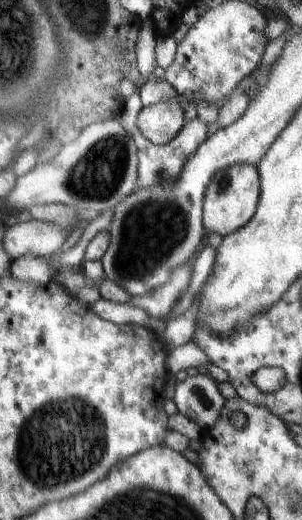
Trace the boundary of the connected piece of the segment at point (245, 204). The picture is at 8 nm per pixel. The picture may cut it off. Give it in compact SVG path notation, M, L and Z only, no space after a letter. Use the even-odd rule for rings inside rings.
M236 163L220 169L210 179L203 200L203 225L208 233L218 233L227 237L248 224L254 217L260 196L260 177L256 165Z

